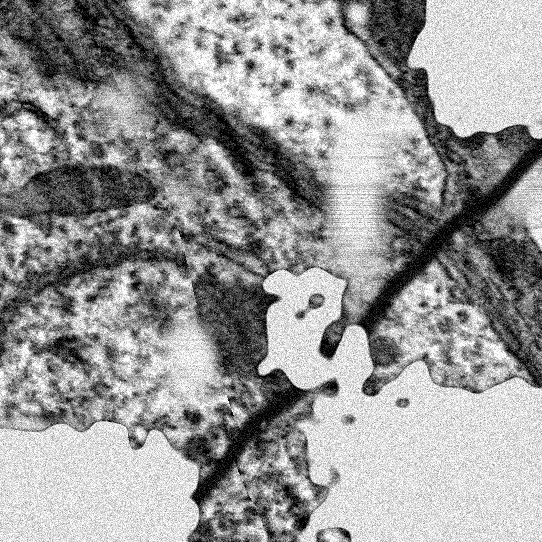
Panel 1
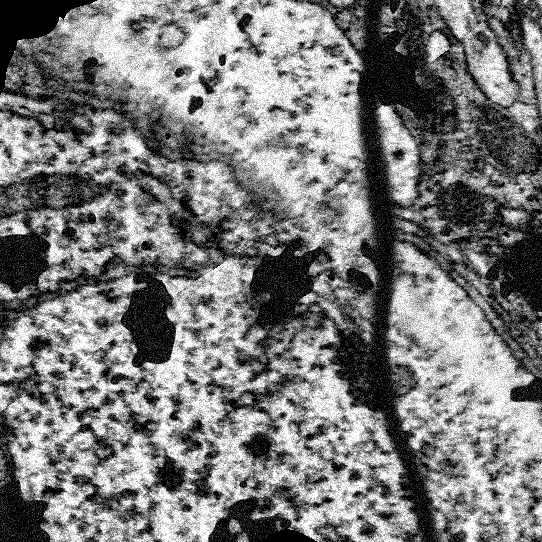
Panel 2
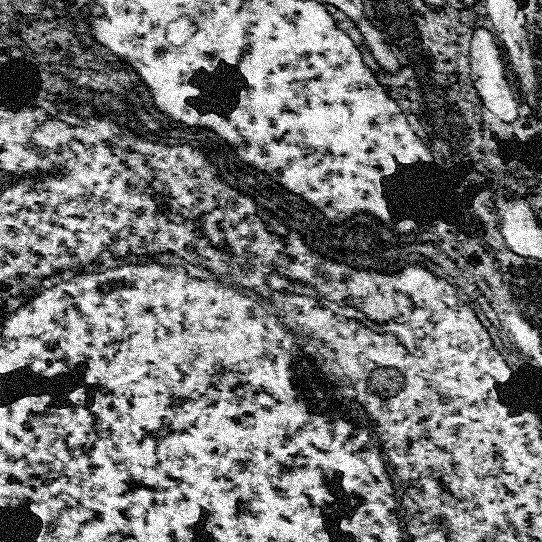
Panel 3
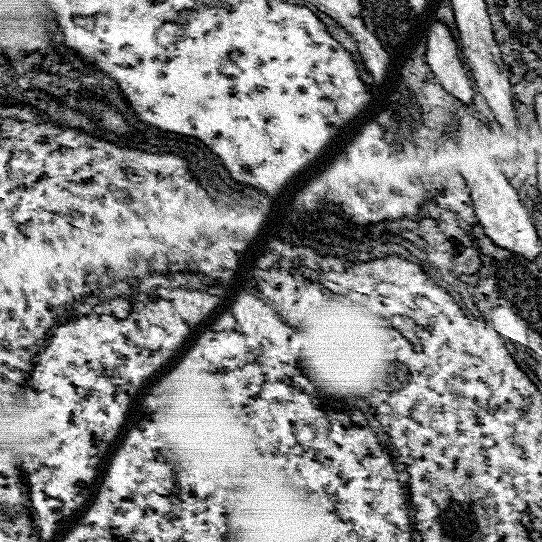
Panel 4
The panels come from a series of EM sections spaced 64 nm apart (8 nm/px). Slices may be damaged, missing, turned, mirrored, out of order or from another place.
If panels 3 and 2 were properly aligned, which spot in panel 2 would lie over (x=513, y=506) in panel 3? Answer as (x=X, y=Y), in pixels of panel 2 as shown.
(x=520, y=504)

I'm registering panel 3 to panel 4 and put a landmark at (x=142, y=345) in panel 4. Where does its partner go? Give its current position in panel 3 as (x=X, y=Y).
(x=102, y=330)

